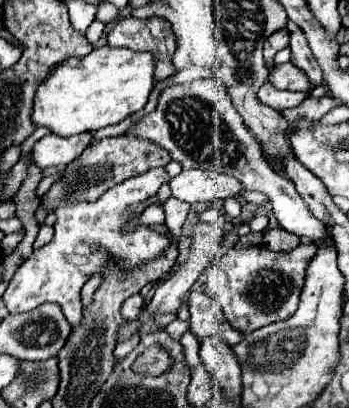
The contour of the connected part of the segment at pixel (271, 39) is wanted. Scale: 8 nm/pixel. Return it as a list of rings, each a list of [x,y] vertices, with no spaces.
[[[282,28],[282,30],[274,32],[272,36],[268,36],[268,40],[264,42],[264,60],[272,62],[276,52],[288,48],[288,42],[290,42],[290,34],[288,34],[286,28]]]

